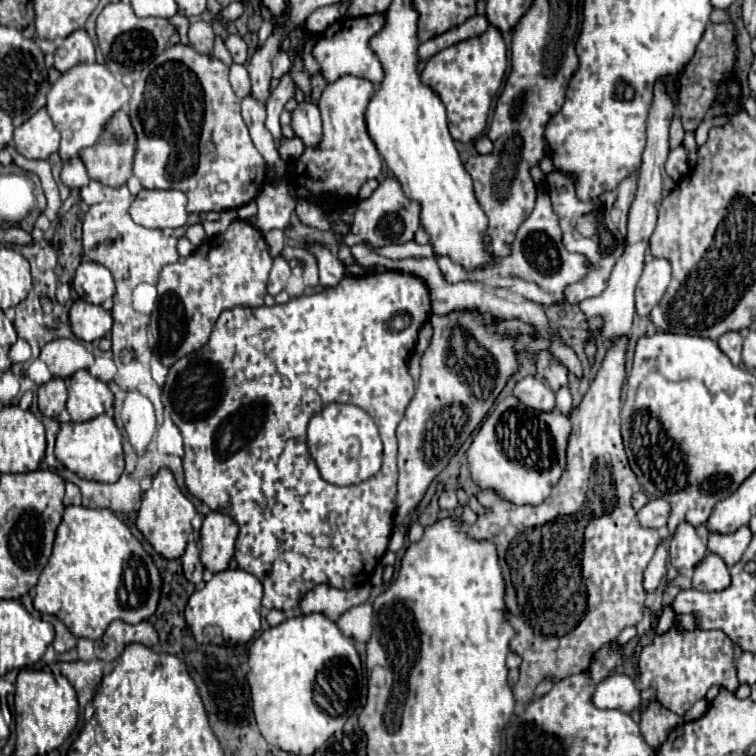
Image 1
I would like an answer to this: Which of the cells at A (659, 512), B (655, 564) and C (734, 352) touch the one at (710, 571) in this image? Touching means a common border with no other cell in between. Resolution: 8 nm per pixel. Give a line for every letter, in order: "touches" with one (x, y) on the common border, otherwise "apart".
A: apart
B: apart
C: apart

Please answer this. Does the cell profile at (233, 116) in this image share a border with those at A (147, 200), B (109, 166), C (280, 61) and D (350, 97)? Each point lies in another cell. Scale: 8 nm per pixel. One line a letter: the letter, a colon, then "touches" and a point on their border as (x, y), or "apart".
A: touches (175, 189)
B: touches (134, 144)
C: apart
D: apart

